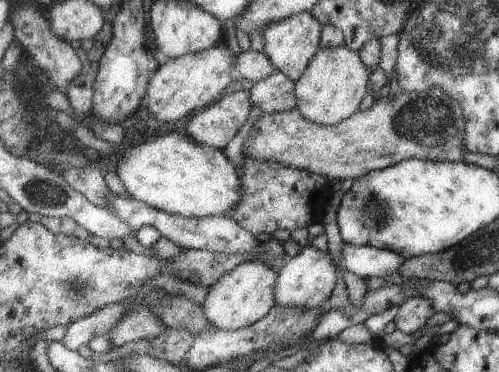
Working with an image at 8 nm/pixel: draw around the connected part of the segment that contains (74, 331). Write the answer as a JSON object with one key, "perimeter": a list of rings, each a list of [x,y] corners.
{"perimeter":[[[119,303],[103,306],[99,312],[79,318],[67,325],[66,332],[59,341],[70,351],[78,346],[87,345],[95,336],[106,336],[110,328],[124,316],[126,308]]]}

